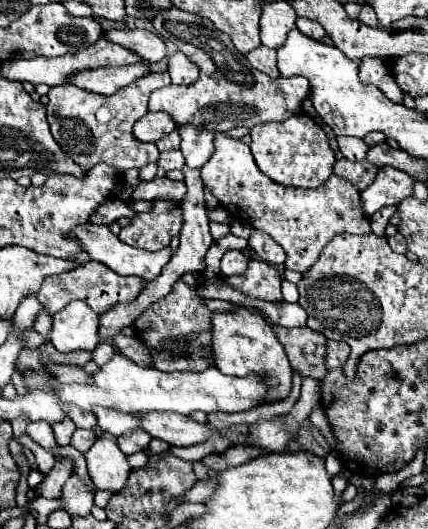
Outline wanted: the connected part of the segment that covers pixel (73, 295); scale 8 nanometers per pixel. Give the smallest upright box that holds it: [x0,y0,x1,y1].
[36,262,144,314]

